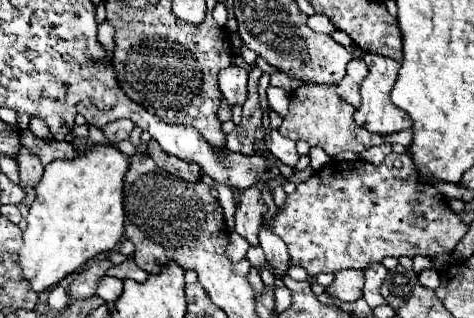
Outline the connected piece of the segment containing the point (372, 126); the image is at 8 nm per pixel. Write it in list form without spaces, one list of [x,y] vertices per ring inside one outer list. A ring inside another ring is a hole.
[[[364,54],[364,62],[370,68],[370,74],[366,76],[366,80],[362,82],[360,94],[362,94],[362,104],[360,108],[354,112],[354,120],[362,126],[368,128],[374,134],[392,134],[392,132],[400,132],[400,130],[408,130],[412,128],[410,124],[410,116],[406,116],[406,112],[398,110],[392,100],[390,100],[390,90],[398,78],[398,70],[400,70],[400,62],[392,60],[392,58],[382,58],[378,54]]]

